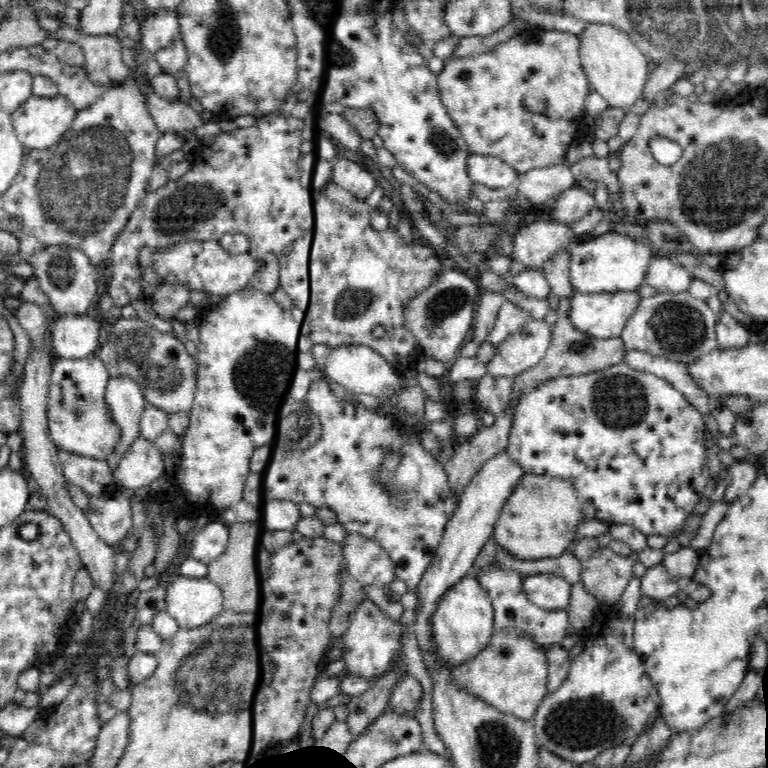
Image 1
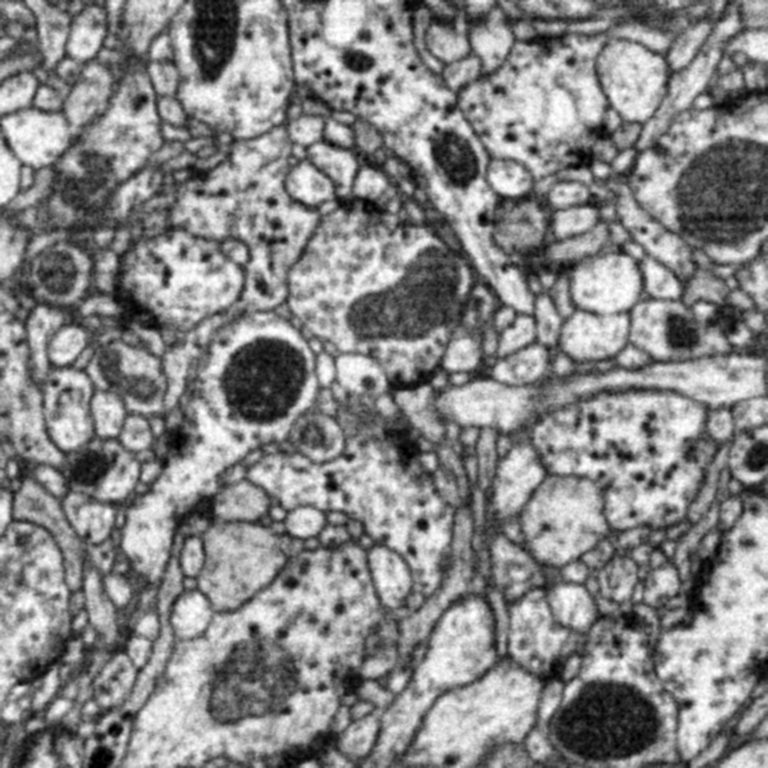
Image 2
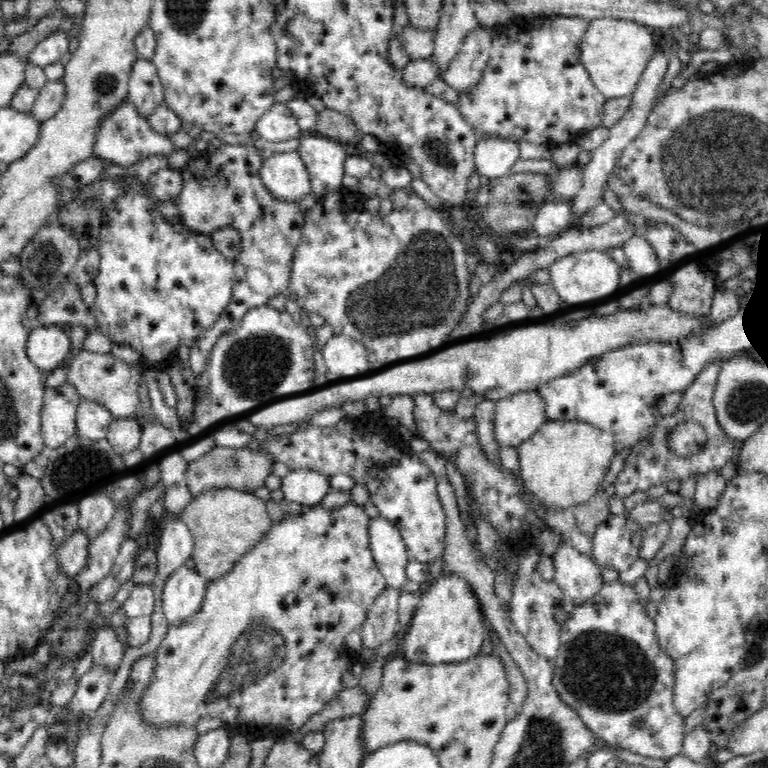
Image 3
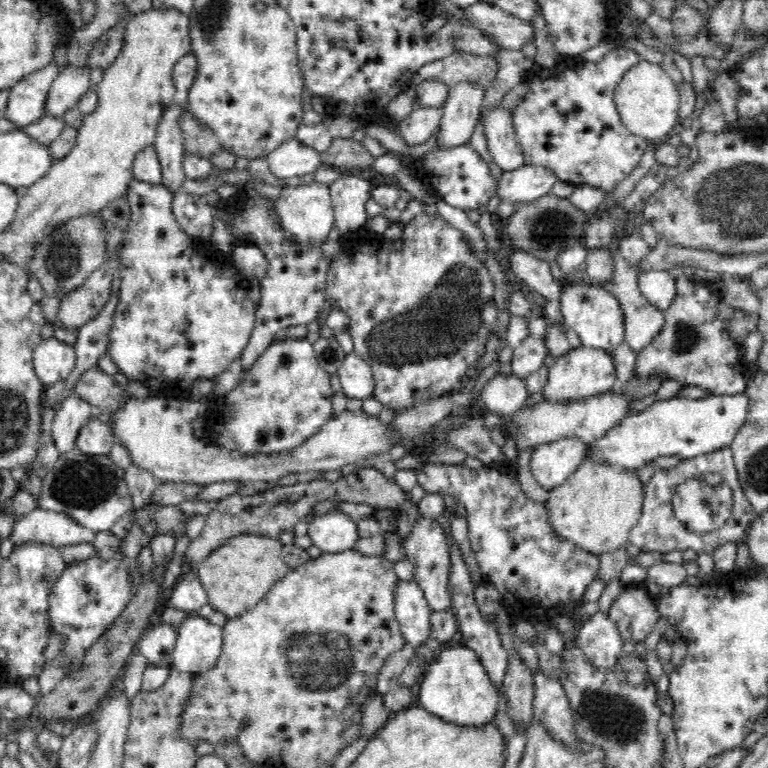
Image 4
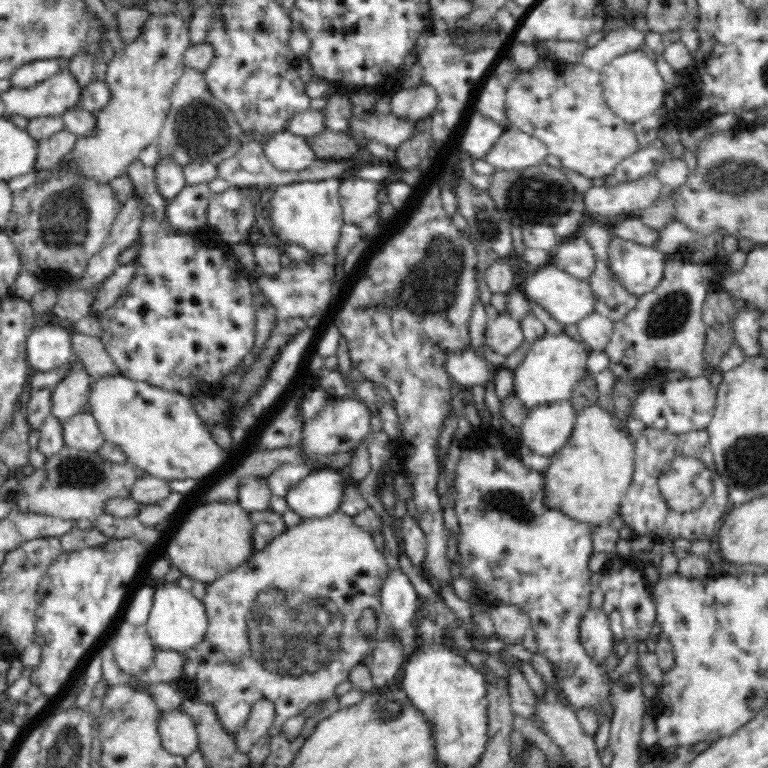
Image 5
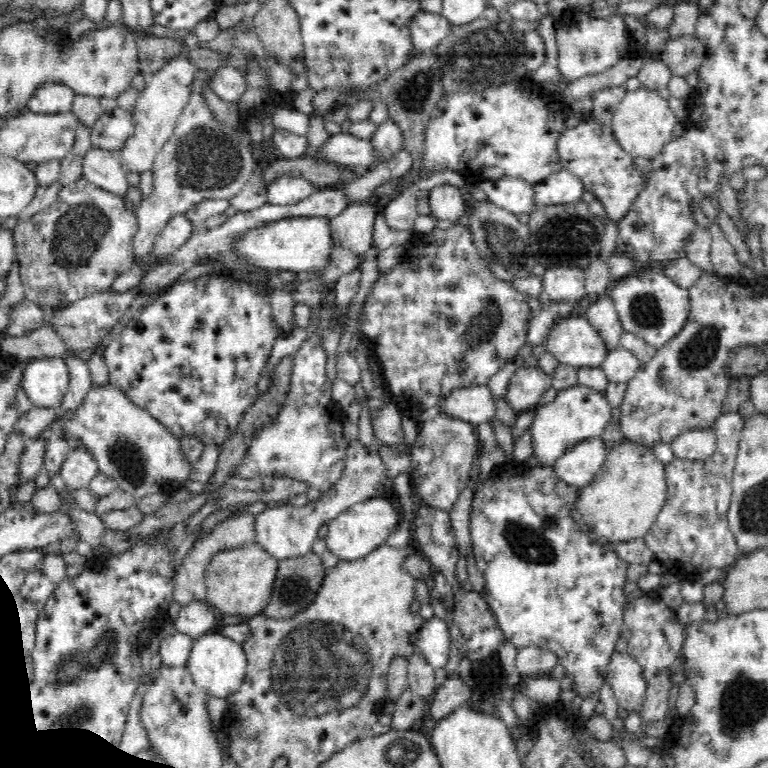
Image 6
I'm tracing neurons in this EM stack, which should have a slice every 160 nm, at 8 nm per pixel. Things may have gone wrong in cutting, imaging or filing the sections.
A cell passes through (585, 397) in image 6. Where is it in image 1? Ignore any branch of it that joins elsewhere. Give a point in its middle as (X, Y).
(601, 318)

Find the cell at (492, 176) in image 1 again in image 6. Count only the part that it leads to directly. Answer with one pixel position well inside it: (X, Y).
(565, 188)

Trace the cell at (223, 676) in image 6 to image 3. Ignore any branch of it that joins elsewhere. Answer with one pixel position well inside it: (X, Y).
(183, 594)

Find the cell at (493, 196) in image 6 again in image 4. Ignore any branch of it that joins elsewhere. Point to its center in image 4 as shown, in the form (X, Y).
(505, 151)

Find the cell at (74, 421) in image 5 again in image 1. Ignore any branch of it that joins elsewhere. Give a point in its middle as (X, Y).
(125, 398)

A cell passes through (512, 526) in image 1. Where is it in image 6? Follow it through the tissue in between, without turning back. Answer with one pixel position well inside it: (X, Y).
(622, 504)

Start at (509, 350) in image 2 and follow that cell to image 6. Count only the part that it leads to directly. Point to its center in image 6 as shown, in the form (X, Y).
(525, 391)

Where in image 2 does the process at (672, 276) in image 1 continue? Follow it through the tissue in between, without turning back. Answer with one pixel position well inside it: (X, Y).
(660, 282)

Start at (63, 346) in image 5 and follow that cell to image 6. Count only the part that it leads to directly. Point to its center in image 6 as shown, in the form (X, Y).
(44, 381)

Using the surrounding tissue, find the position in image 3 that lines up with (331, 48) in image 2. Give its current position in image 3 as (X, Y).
(305, 26)

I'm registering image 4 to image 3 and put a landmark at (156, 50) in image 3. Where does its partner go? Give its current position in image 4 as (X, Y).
(182, 69)

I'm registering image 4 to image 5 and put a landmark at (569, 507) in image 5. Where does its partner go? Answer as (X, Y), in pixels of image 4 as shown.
(588, 534)

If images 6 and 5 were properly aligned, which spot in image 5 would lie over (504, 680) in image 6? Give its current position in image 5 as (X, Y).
(482, 650)

